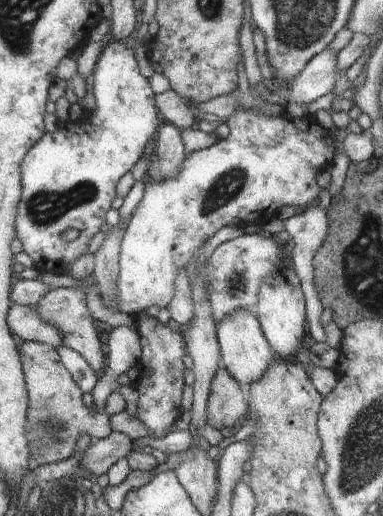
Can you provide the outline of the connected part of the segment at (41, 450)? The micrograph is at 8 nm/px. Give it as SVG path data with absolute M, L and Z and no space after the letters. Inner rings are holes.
M19 342L18 355L22 362L24 379L28 390L29 408L26 418L26 430L30 436L28 445L31 461L34 467L67 460L76 452L77 440L85 434L94 440L105 439L109 436L111 428L107 424L97 424L93 411L83 403L83 391L67 368L61 363L56 348L47 343ZM47 432L55 441L44 439L43 433Z

